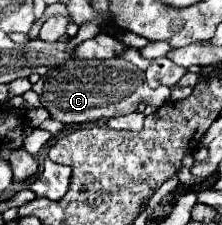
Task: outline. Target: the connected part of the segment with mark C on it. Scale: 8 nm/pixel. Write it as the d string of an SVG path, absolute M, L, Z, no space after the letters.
M67 60L57 68L49 70L33 90L41 98L41 106L49 110L53 120L63 124L83 124L99 118L125 116L135 112L137 104L143 102L156 108L169 102L170 88L159 86L151 89L145 82L145 72L125 60Z

